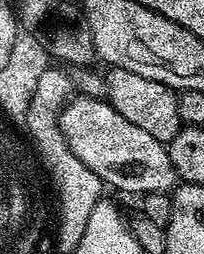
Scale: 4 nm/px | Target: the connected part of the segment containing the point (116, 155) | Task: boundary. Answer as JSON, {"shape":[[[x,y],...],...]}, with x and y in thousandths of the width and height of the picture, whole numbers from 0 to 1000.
{"shape":[[[441,378],[363,382],[333,398],[294,445],[294,504],[309,539],[324,543],[324,567],[358,606],[412,638],[436,669],[456,669],[456,685],[475,685],[475,701],[495,701],[529,744],[569,740],[583,756],[716,764],[730,756],[833,760],[863,736],[858,657],[848,638],[828,638],[819,571],[794,567],[770,543],[750,543],[750,528],[721,524],[716,512],[652,496],[652,480],[593,465],[593,449],[574,449],[574,433],[554,433],[544,409],[495,406]]]}

